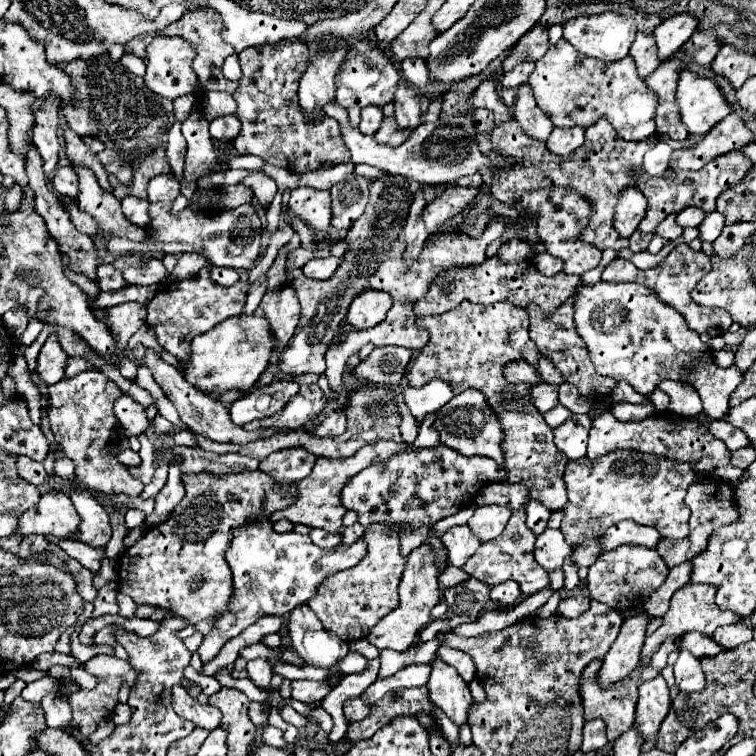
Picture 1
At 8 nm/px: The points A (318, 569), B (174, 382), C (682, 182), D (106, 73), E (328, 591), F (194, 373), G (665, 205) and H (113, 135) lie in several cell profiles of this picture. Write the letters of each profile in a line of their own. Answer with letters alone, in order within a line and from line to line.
A
B
C G
D H
E
F

